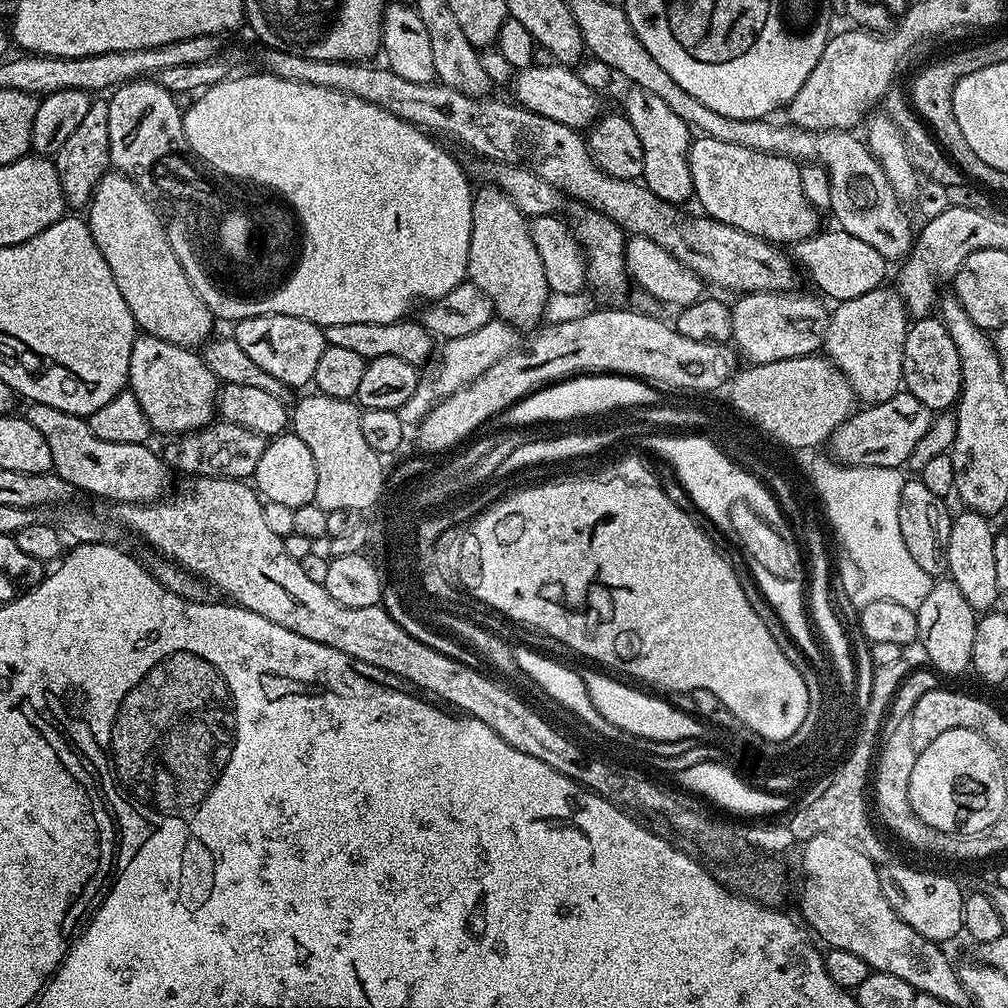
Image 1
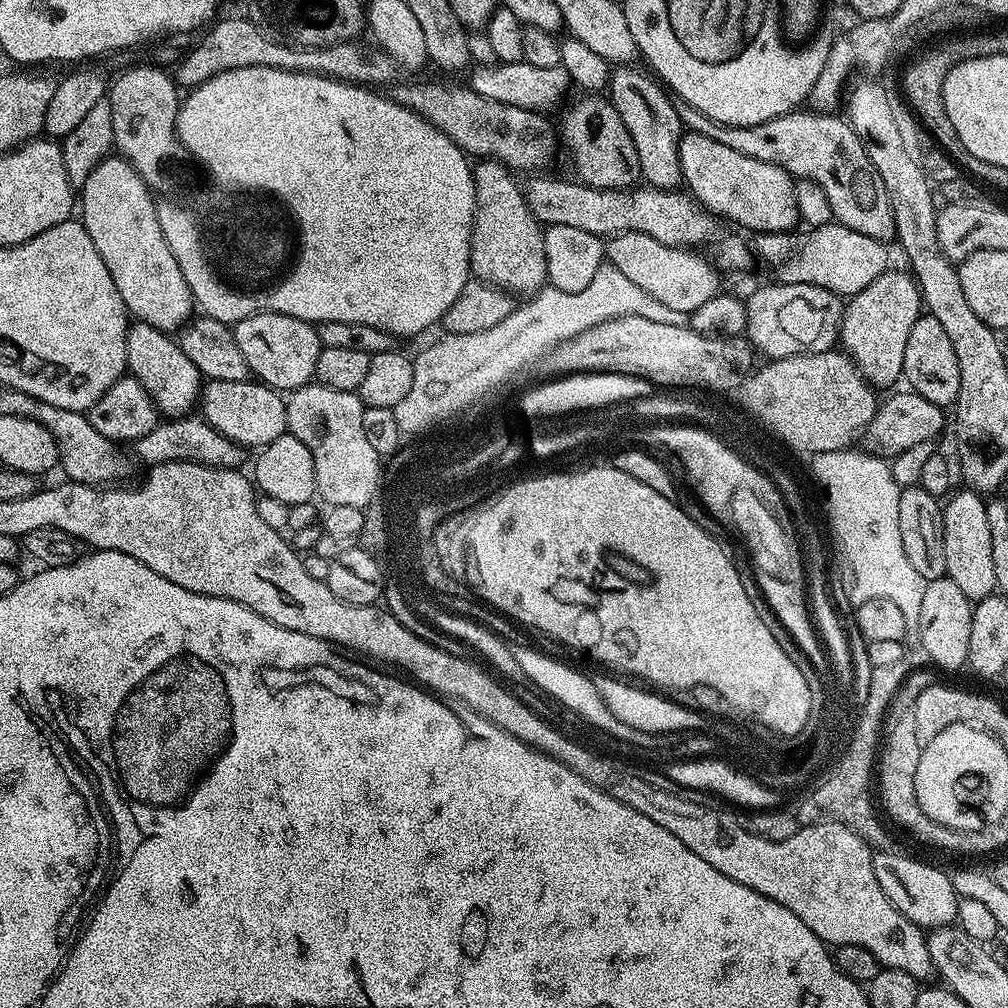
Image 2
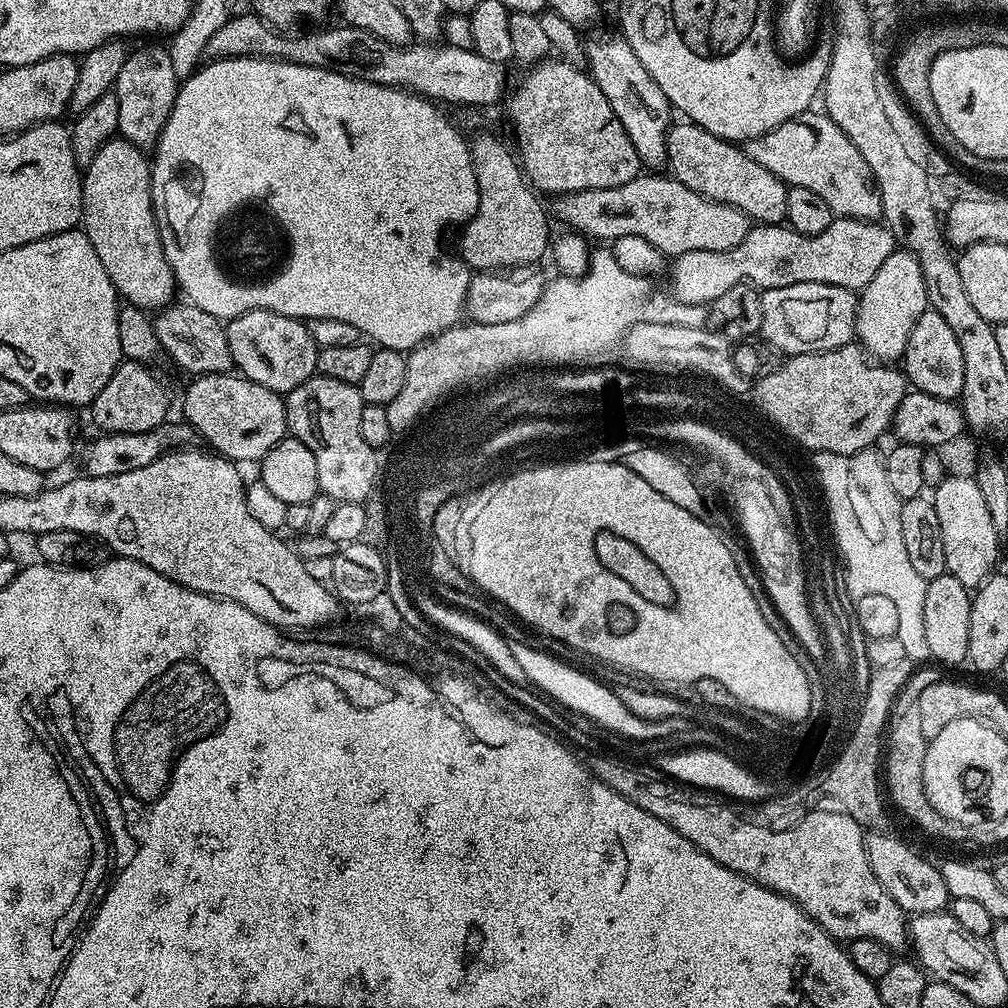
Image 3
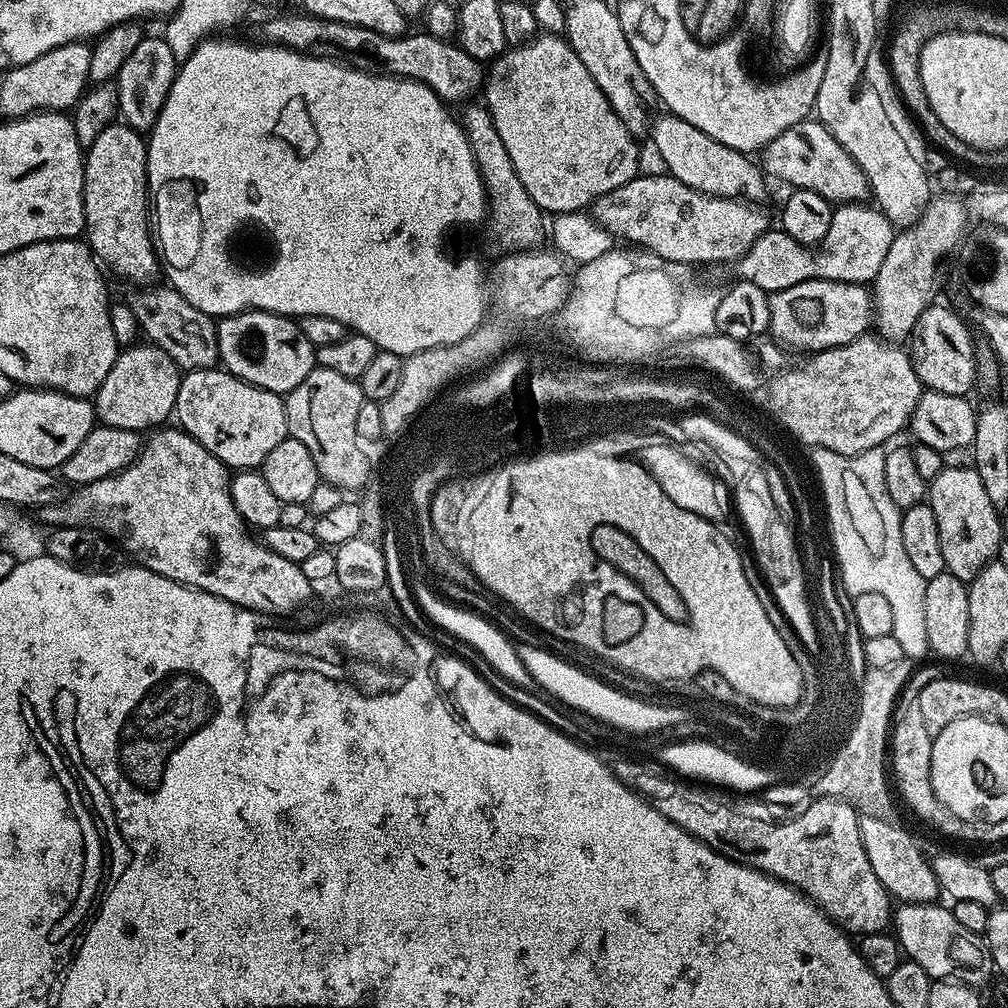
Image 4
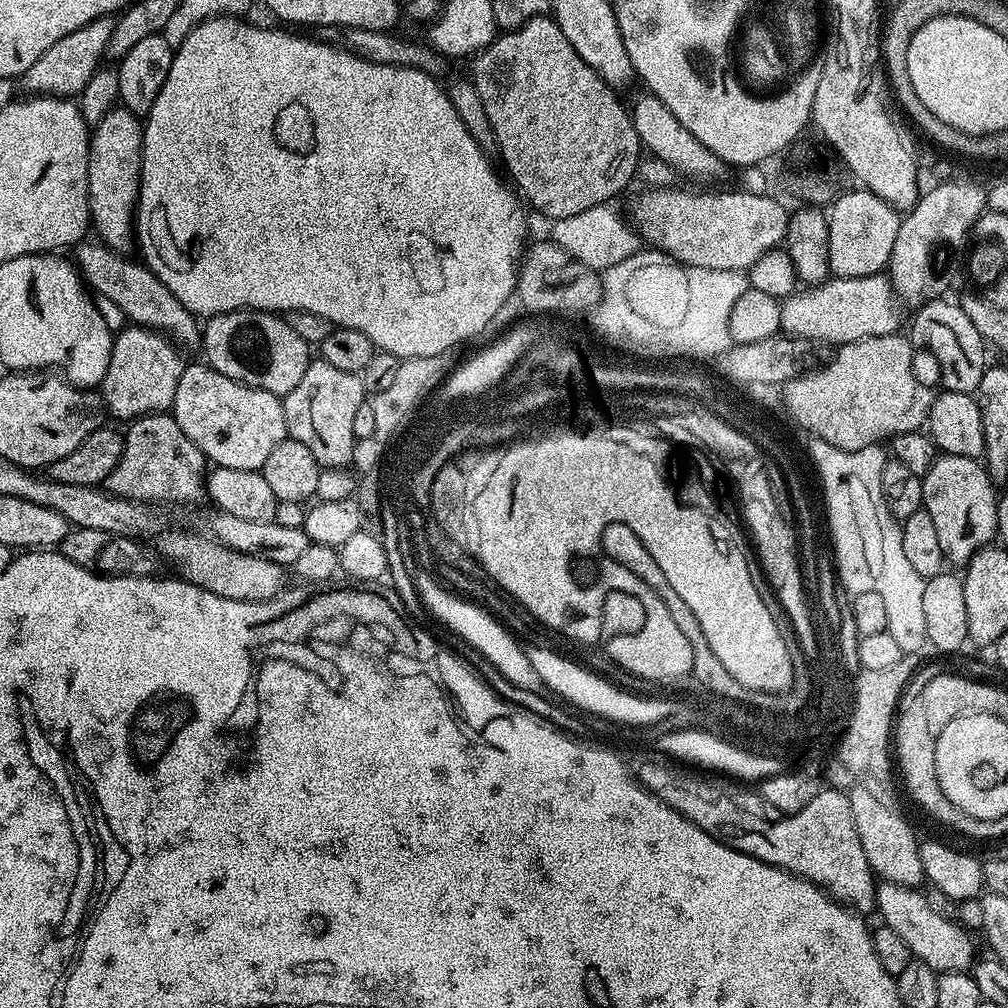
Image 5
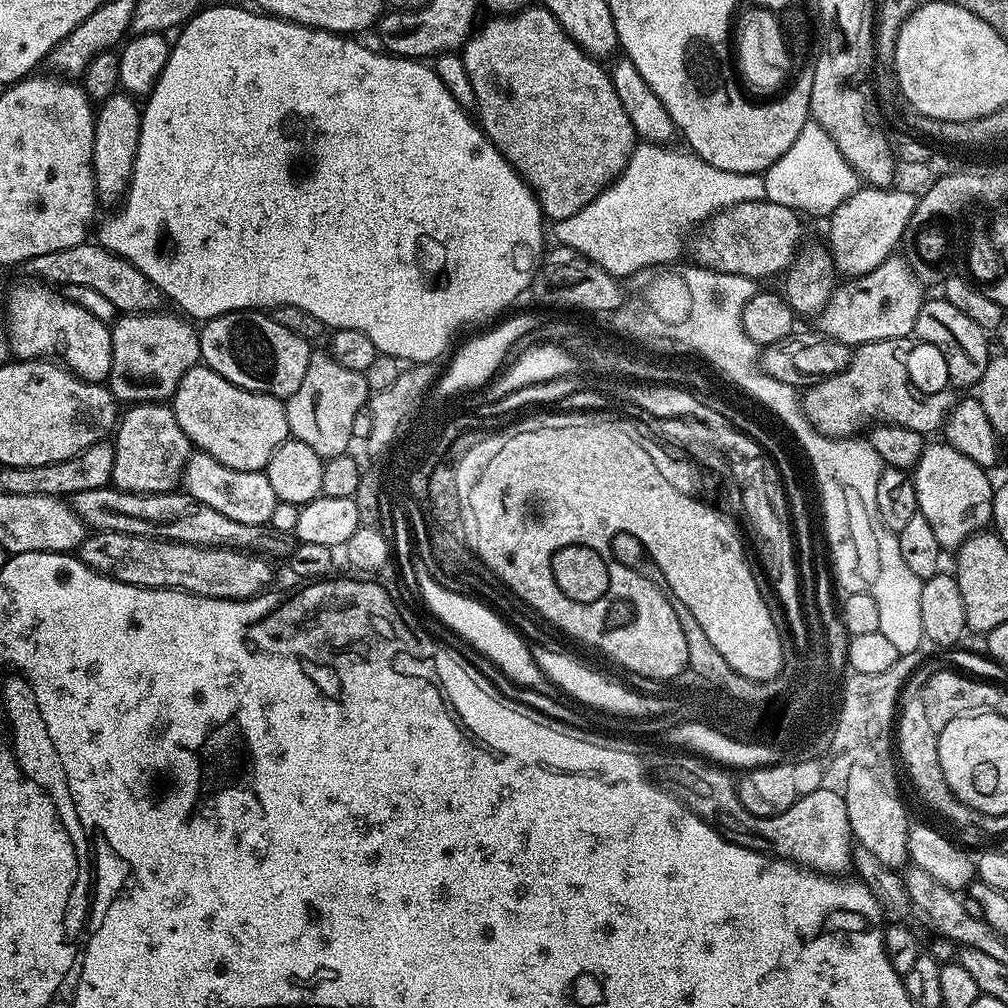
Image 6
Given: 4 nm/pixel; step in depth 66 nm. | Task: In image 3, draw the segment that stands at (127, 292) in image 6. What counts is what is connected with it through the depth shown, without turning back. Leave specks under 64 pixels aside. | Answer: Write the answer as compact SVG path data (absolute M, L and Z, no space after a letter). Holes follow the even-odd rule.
M179 302L161 309L154 317L155 333L163 353L190 376L203 376L210 373L229 373L234 366L233 355L225 323L212 314L207 314L193 304Z

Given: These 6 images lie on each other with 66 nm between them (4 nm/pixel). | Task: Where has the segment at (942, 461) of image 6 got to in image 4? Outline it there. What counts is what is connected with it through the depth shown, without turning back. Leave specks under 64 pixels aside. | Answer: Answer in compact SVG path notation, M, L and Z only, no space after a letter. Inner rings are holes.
M945 466L927 485L926 502L934 510L934 518L938 518L938 539L942 542L942 562L946 571L954 574L954 578L970 582L985 566L997 559L996 551L1002 543L1000 512L994 506L994 502L990 502L986 489L982 487L982 478L978 478L976 469L971 466Z

